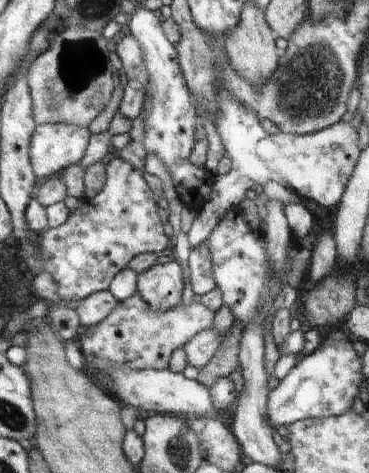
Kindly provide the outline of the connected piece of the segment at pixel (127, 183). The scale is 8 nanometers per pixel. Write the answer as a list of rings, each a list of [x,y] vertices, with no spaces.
[[[116,157],[108,165],[108,179],[104,190],[92,198],[84,199],[85,203],[75,212],[70,220],[61,227],[49,227],[41,235],[42,258],[46,260],[44,273],[53,276],[59,286],[59,294],[64,300],[84,300],[91,294],[110,291],[114,278],[131,266],[132,260],[142,253],[169,253],[170,238],[164,230],[164,220],[153,187],[141,172],[124,158]]]

